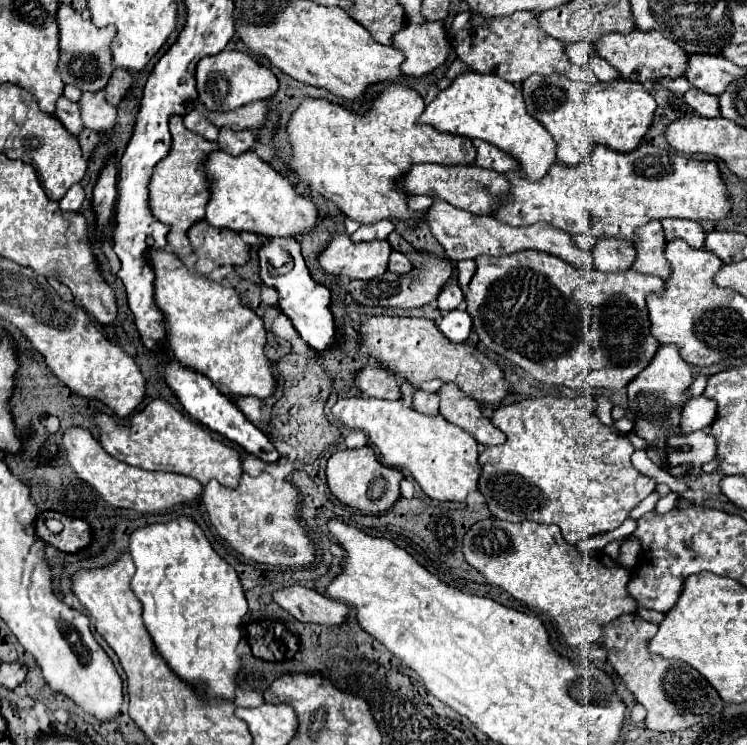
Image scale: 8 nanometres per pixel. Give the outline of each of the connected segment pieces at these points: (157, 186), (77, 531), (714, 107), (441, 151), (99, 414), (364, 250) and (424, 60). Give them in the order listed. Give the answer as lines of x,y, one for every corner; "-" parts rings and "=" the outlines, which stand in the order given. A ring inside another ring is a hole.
180,115
170,117
170,135
172,135
170,153
158,165
154,165
154,171
152,171
152,177
148,183
148,191
150,191
148,207
160,223
170,227
166,241
174,249
174,253
178,253
178,257
182,259
192,253
192,247
186,237
190,223
204,219
204,213
206,213
204,207
206,207
206,199
208,199
208,185
206,185
204,175
198,171
198,163
210,151
220,149
220,147
218,147
218,143
210,143
210,141
202,139
200,135
188,131
184,127
=
42,511
38,515
38,519
58,519
64,527
60,533
52,533
50,529
46,529
42,523
36,525
36,535
42,537
44,543
48,545
54,545
56,549
60,551
68,551
68,553
76,553
80,551
82,547
86,547
92,539
90,535
90,525
82,519
74,519
74,517
68,517
68,515
62,515
62,513
56,513
56,511
=
690,89
684,93
684,101
702,117
718,117
718,97
716,95
=
388,83
366,111
352,111
326,99
304,97
286,125
292,149
290,167
312,191
334,201
350,219
362,225
388,217
404,221
422,219
424,213
416,215
406,207
406,195
394,187
396,179
410,169
410,163
472,165
476,157
472,139
446,135
426,123
418,123
422,109
424,99
420,93
400,83
=
164,399
150,401
142,411
134,415
134,421
130,425
116,423
104,411
96,411
94,419
100,429
102,447
112,457
128,465
136,465
150,471
174,471
190,475
202,485
206,485
210,479
216,479
226,487
238,487
236,477
240,479
242,475
238,451
212,439
208,429
204,429
200,423
192,421
188,415
168,405
=
346,233
334,235
318,253
320,267
342,279
374,279
388,267
392,247
388,241
354,243
=
440,21
426,23
406,23
394,37
392,47
406,55
402,63
402,73
424,75
440,67
448,57
448,39

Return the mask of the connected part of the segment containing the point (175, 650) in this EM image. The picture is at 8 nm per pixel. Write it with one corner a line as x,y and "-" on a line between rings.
178,517
178,519
172,519
172,521
166,521
166,523
154,523
154,525
146,525
146,527
138,527
136,531
130,533
130,545
128,545
128,551
134,559
134,565
136,565
136,573
132,577
132,591
134,595
138,597
138,601
142,603
144,607
144,625
150,633
150,637
154,639
154,645
156,649
162,653
162,657
166,659
166,663
172,667
172,671
182,677
184,681
190,681
190,683
204,683
208,687
208,693
212,697
224,697
224,699
230,699
234,701
234,683
236,683
236,673
240,671
240,657
236,655
236,645
238,641
242,639
244,631
242,631
242,623
244,623
244,617
248,615
248,603
246,603
246,597
244,597
244,589
240,585
240,579
234,571
234,567
230,563
226,563
216,551
214,547
210,545
210,541
206,539
204,531
198,527
198,523
192,519
192,517

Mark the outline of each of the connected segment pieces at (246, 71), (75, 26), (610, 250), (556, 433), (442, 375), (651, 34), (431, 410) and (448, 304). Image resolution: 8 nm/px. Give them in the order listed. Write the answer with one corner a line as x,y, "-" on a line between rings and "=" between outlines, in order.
224,49
218,55
208,55
198,61
196,87
198,87
198,99
210,111
232,111
246,103
270,97
278,89
278,79
268,67
262,67
250,53
=
70,5
58,7
58,37
60,37
60,61
58,61
58,73
62,75
62,81
68,85
78,87
80,91
100,91
106,87
110,75
112,75
112,53
110,53
110,41
116,33
112,25
108,27
96,27
90,19
84,19
80,13
76,13
=
598,239
590,249
594,267
600,271
620,271
630,269
634,263
634,247
626,239
=
552,395
524,399
494,409
490,419
506,433
508,439
504,445
490,445
480,453
478,463
482,467
482,475
478,479
478,491
486,497
490,513
498,519
512,523
554,523
560,527
562,537
576,545
590,535
620,527
622,521
628,519
628,513
656,487
654,479
644,477
632,467
630,455
634,453
634,447
612,427
600,423
596,417
596,403
588,395
578,395
574,399
=
370,315
360,323
358,343
362,353
366,353
370,359
376,359
382,369
398,379
398,383
408,381
418,387
430,379
440,379
444,383
452,381
460,387
460,391
480,403
500,403
508,395
504,375
494,361
466,343
450,343
430,319
=
630,31
628,35
618,35
618,33
606,33
606,35
598,35
596,41
596,53
606,59
614,69
618,69
618,73
624,79
630,81
656,81
660,77
680,77
686,69
686,57
688,53
682,51
674,41
666,39
662,33
658,31
=
418,389
416,395
414,395
412,407
422,415
430,415
430,417
440,415
440,411
438,411
438,395
436,393
424,393
422,389
=
446,285
442,289
442,293
438,295
438,307
440,307
442,313
448,313
448,311
456,309
462,301
464,301
464,293
458,285

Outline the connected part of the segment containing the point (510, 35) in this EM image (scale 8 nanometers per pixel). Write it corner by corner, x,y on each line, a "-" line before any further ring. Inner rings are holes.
464,11
454,17
452,35
458,59
462,59
470,69
498,75
510,83
522,83
532,73
550,75
558,71
566,75
572,67
560,41
544,33
536,25
536,15
530,11
516,11
508,17
482,17
472,11

